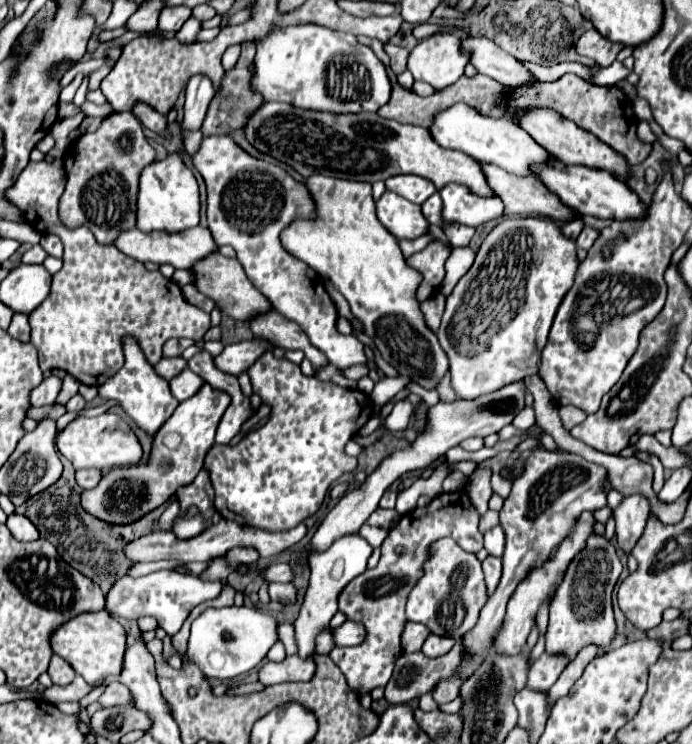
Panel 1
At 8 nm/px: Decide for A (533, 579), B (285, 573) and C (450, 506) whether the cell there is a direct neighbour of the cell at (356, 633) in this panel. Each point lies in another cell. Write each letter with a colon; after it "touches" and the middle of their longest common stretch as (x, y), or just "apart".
A: apart
B: apart
C: touches (362, 641)

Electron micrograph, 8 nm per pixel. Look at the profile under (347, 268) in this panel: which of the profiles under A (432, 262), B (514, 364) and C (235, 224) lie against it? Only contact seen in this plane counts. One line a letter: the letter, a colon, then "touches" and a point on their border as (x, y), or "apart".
A: touches (419, 282)
B: touches (442, 350)
C: touches (290, 222)

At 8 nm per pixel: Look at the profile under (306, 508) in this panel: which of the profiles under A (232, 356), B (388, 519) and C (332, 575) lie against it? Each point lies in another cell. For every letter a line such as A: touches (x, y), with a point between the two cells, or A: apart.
A: touches (257, 358)
B: apart
C: apart

